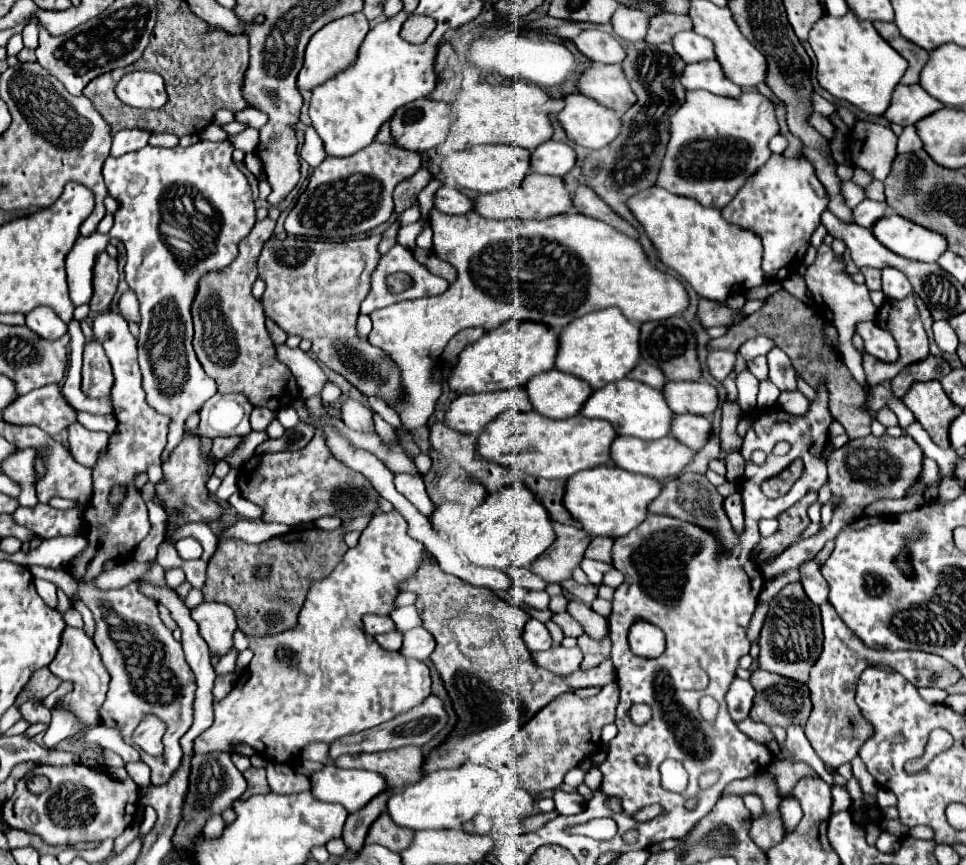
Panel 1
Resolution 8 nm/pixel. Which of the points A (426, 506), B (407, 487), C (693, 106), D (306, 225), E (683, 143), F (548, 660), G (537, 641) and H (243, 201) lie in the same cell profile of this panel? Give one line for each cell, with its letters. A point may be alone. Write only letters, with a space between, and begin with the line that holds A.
A B
C E
D
F
G
H

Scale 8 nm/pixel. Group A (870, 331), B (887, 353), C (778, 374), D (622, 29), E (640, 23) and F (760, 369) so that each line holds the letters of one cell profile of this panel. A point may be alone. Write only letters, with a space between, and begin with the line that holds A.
A B
C
D E
F

